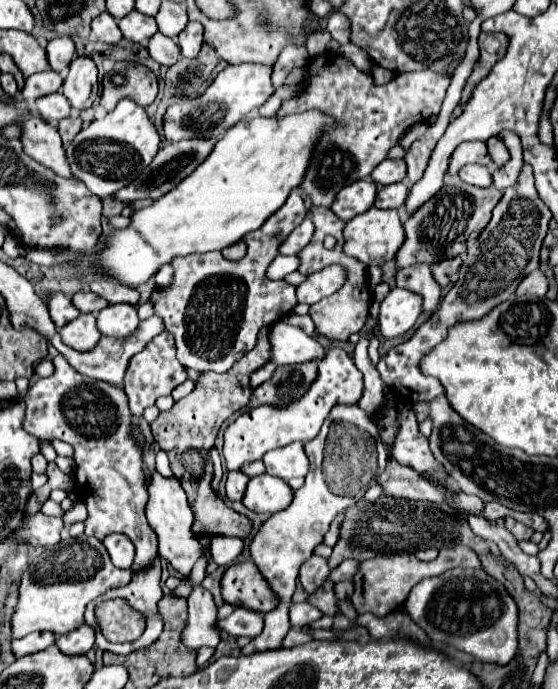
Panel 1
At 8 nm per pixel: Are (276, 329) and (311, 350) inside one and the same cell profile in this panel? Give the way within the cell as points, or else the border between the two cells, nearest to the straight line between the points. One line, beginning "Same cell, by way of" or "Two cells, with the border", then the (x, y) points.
Same cell, by way of (294, 341)

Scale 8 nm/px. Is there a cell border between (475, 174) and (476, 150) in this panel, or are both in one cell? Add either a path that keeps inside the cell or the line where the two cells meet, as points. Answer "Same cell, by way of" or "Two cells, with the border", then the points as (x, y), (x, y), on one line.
Two cells, with the border (457, 176), (459, 170), (463, 166), (472, 163), (482, 164), (483, 166), (490, 168), (490, 171), (492, 171)

